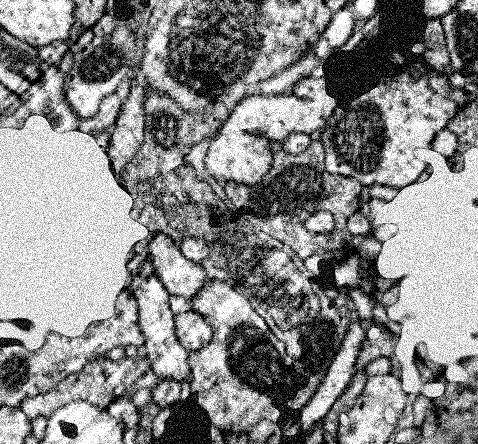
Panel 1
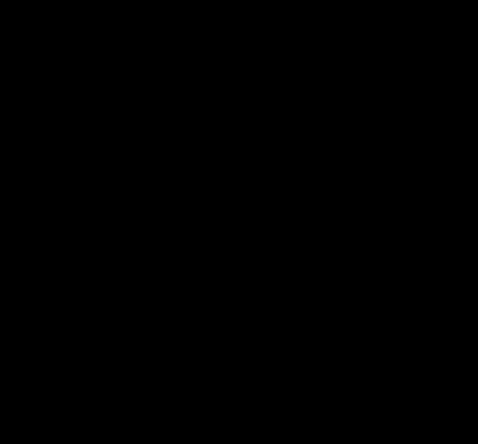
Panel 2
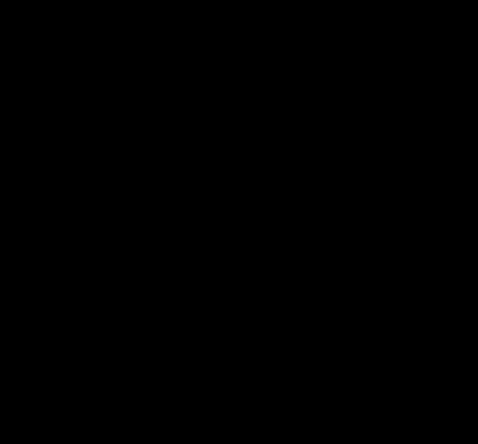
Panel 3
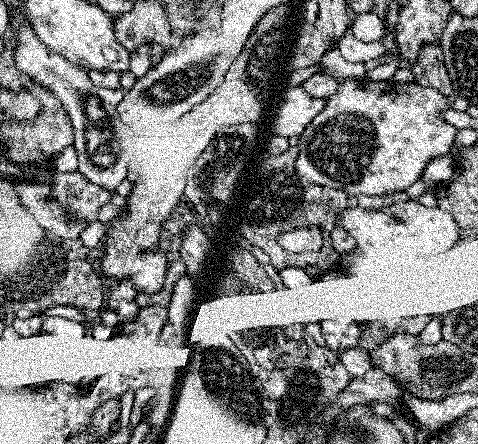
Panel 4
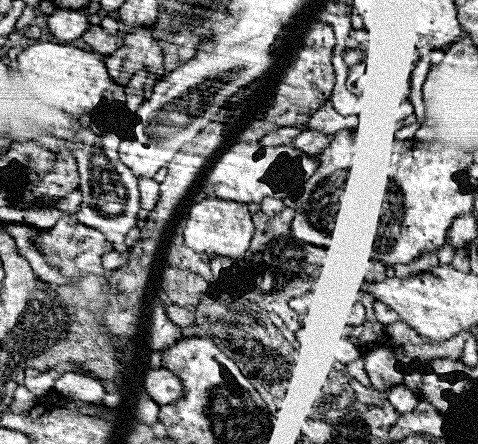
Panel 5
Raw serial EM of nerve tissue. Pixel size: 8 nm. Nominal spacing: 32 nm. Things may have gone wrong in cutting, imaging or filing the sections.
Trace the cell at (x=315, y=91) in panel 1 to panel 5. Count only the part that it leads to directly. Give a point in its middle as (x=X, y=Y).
(x=311, y=142)

